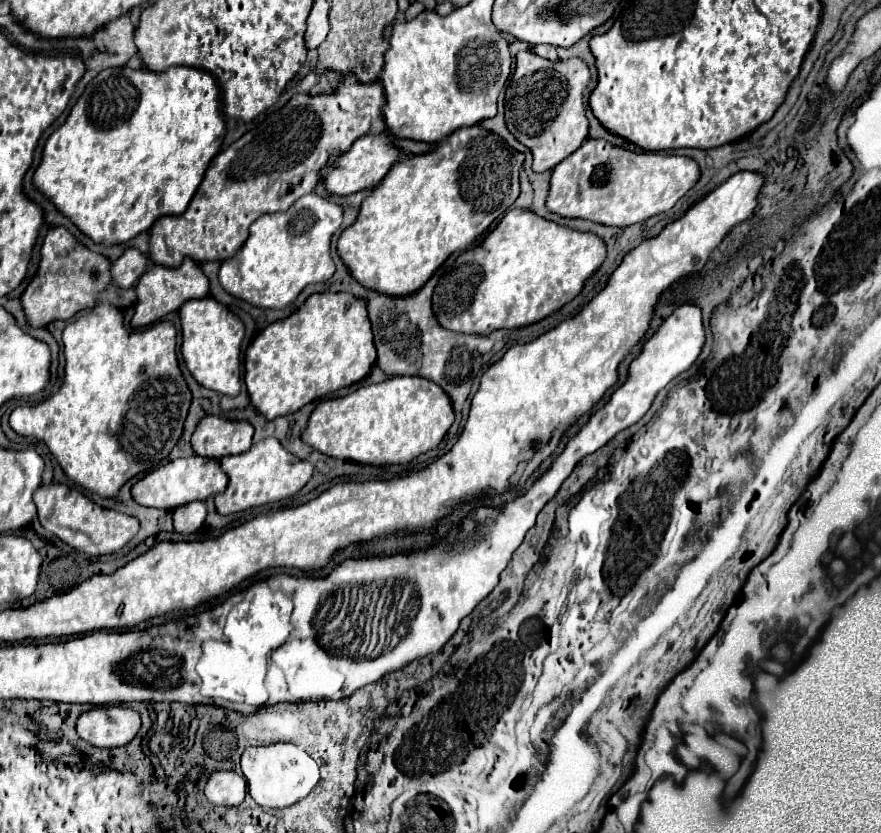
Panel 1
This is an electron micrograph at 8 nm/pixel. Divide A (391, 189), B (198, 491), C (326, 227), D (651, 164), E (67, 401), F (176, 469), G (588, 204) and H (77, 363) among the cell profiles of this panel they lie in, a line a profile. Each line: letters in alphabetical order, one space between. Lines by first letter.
A
B F
C
D G
E H

